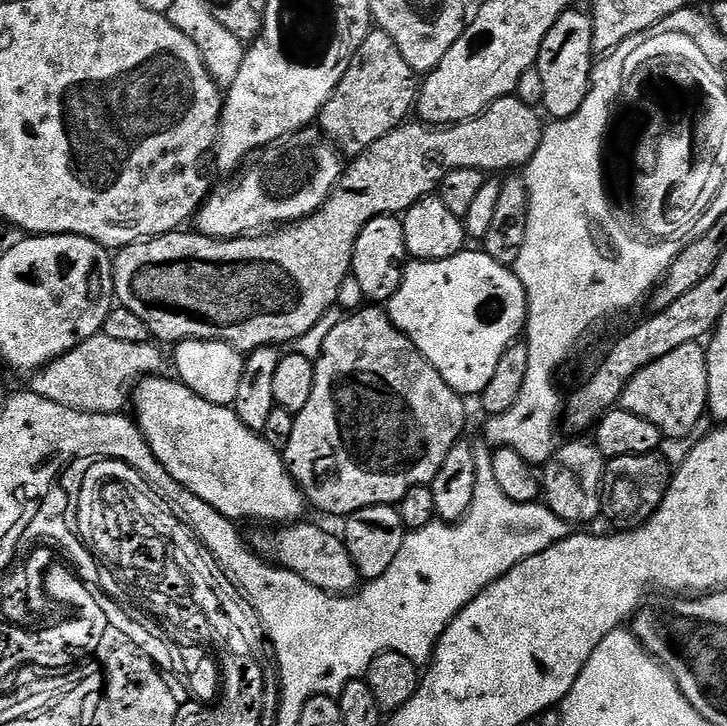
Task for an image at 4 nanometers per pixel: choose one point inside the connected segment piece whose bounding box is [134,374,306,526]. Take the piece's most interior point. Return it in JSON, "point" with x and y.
{"point":[209,449]}

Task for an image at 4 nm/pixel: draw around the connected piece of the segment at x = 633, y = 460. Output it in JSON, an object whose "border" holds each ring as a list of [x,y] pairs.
{"border":[[[663,455],[618,456],[607,461],[604,470],[602,508],[612,520],[625,529],[638,528],[651,518],[664,501],[674,475],[673,469],[663,460]]]}

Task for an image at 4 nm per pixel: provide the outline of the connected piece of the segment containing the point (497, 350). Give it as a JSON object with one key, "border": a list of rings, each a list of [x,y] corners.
{"border":[[[465,250],[445,260],[417,260],[404,270],[404,284],[386,305],[390,319],[414,342],[414,346],[442,374],[442,378],[465,398],[479,397],[490,386],[498,358],[521,339],[528,323],[528,292],[507,264],[499,264],[487,252]]]}

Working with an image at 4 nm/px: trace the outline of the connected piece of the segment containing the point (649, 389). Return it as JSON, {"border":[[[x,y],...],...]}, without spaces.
{"border":[[[699,343],[678,346],[678,350],[670,350],[666,358],[658,358],[658,362],[640,368],[626,386],[622,408],[654,422],[665,437],[680,440],[690,435],[699,426],[700,419],[705,419],[708,410],[707,351]]]}

